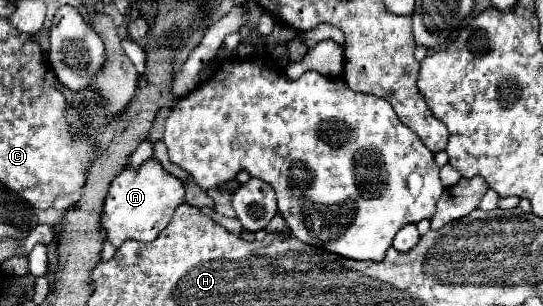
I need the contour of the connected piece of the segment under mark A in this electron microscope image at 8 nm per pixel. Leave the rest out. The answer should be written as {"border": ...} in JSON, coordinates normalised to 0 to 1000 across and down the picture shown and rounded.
{"border":[[[271,520],[252,559],[245,546],[230,546],[204,598],[201,631],[193,644],[186,735],[197,761],[197,781],[219,807],[234,781],[252,781],[263,794],[282,788],[315,722],[322,683],[341,650],[341,611],[330,585],[311,572],[300,539],[285,520]]]}

